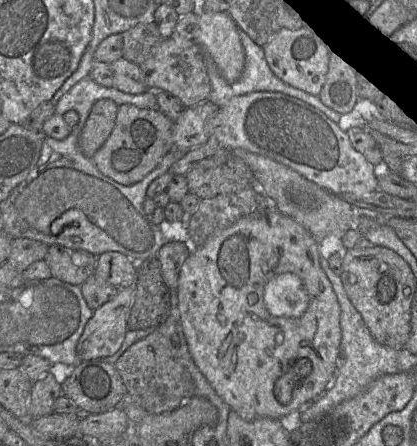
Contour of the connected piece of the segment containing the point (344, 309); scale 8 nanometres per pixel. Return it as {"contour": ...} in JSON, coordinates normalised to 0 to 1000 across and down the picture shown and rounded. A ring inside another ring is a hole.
{"contour":[[[767,576],[767,594],[799,635],[799,650],[815,688],[818,769],[808,803],[808,823],[794,863],[772,886],[727,906],[715,919],[703,922],[683,937],[671,939],[686,942],[691,955],[695,955],[695,951],[722,953],[748,944],[777,930],[813,904],[871,879],[902,848],[916,841],[957,834],[952,818],[952,783],[916,774],[894,758],[863,702],[837,673],[823,646],[815,619],[806,617],[794,605],[784,583],[775,576]]]}

